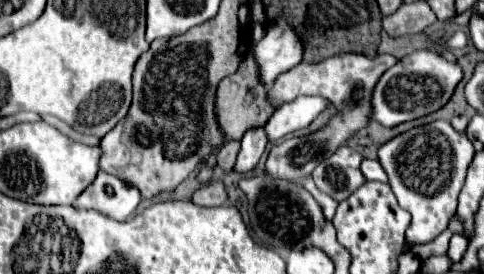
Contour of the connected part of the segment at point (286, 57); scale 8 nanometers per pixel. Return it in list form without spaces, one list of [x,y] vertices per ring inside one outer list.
[[[278,16],[266,36],[254,44],[254,54],[260,64],[260,80],[268,88],[274,80],[302,62],[302,38],[294,34],[294,28],[286,18]]]

